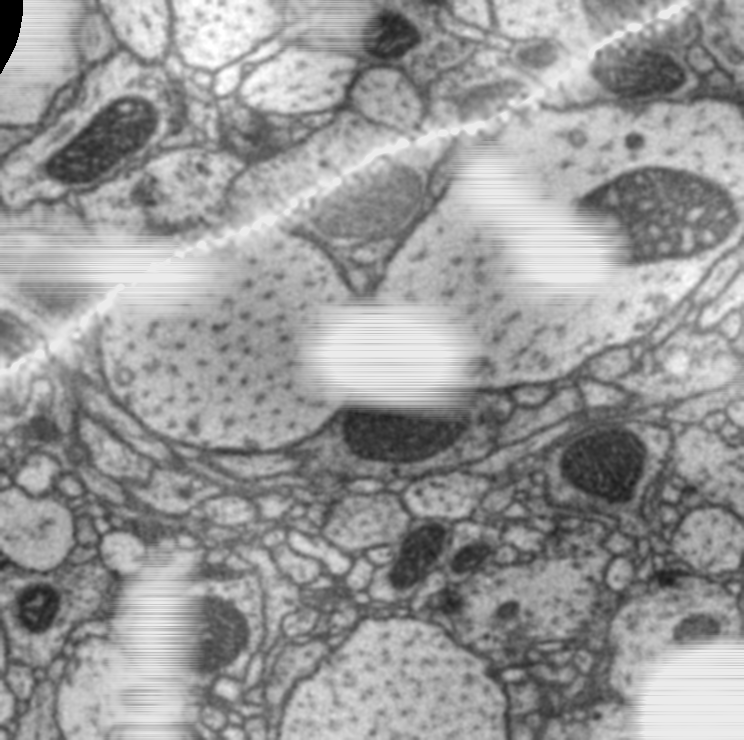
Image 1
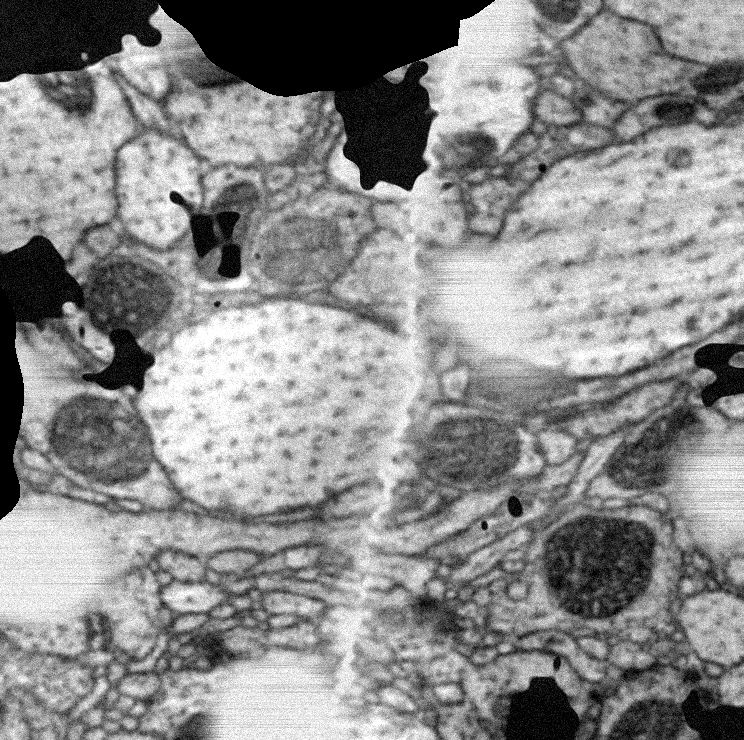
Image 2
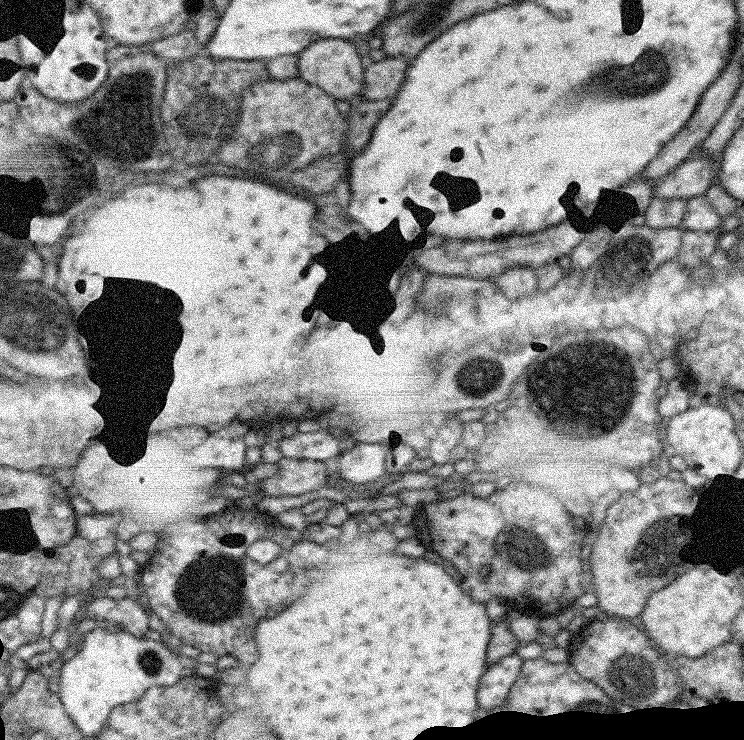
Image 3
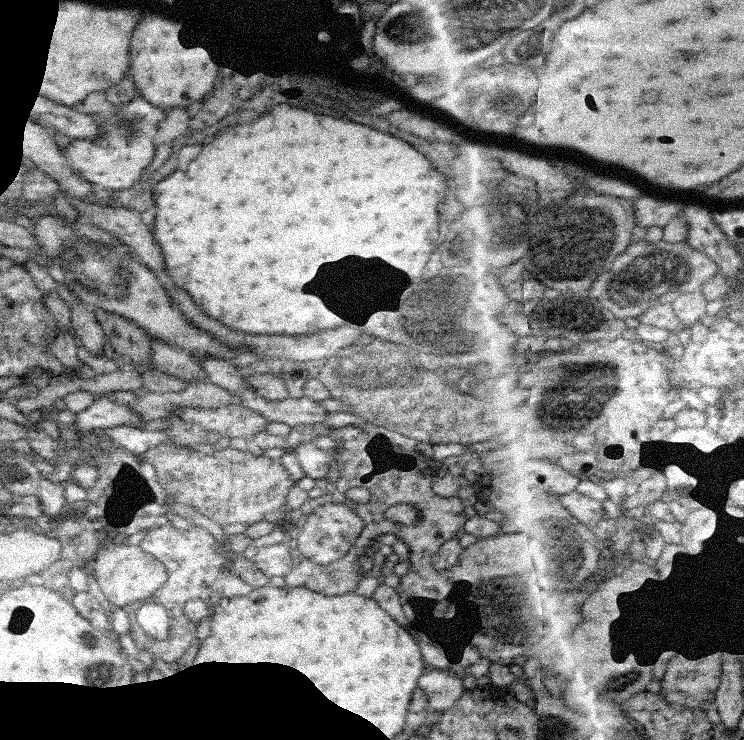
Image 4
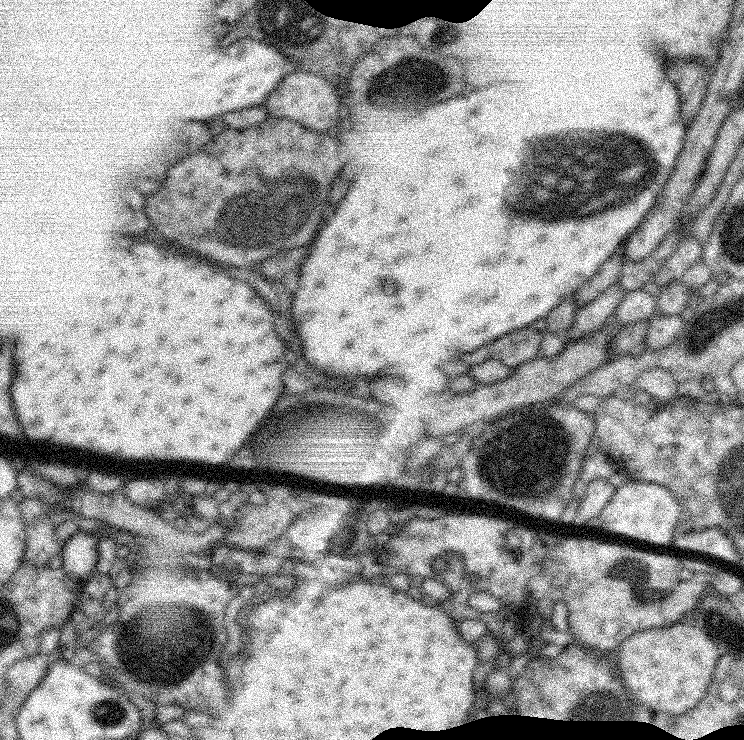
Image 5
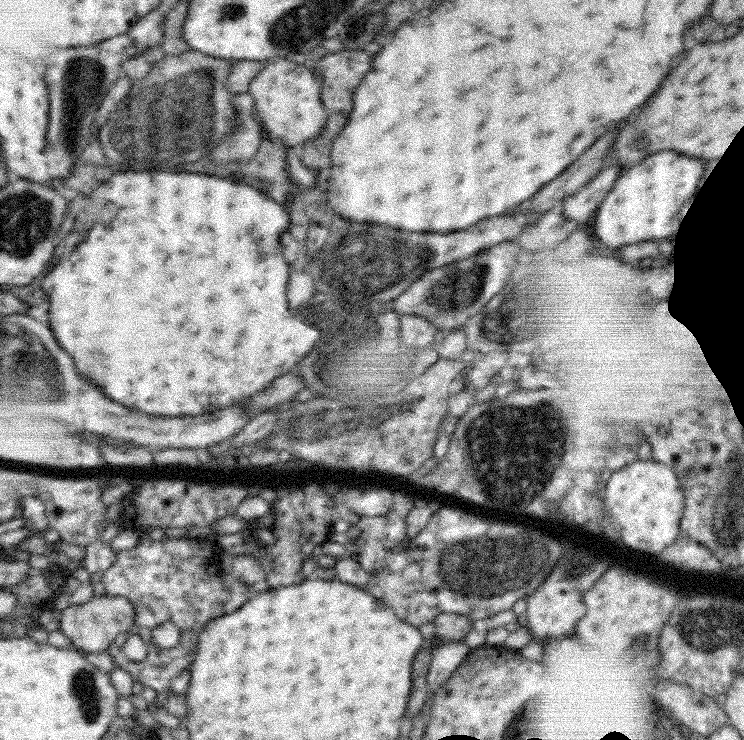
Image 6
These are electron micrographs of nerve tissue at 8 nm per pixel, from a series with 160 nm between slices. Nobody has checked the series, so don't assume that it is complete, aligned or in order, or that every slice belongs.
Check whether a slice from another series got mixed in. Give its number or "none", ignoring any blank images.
none

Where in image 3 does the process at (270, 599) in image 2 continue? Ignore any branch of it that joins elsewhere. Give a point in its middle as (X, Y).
(320, 446)

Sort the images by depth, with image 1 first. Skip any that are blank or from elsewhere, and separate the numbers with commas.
1, 5, 3, 2, 6, 4

